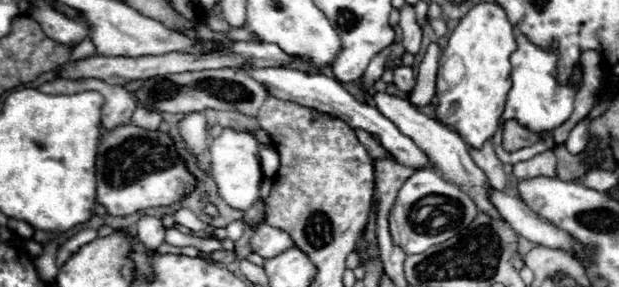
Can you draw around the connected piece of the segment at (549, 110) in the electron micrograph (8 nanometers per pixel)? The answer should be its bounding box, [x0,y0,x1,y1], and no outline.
[493,34,581,164]

